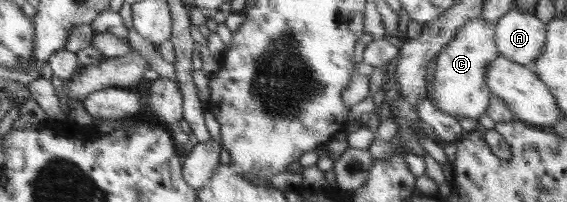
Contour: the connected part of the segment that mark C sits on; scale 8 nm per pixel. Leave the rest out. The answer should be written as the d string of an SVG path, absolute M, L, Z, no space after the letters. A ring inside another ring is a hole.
M480 17L466 23L446 45L436 58L436 73L432 83L432 97L430 101L443 112L451 116L466 116L478 121L490 105L492 93L488 84L484 83L486 68L498 58L500 54L494 43L495 25L486 23Z

